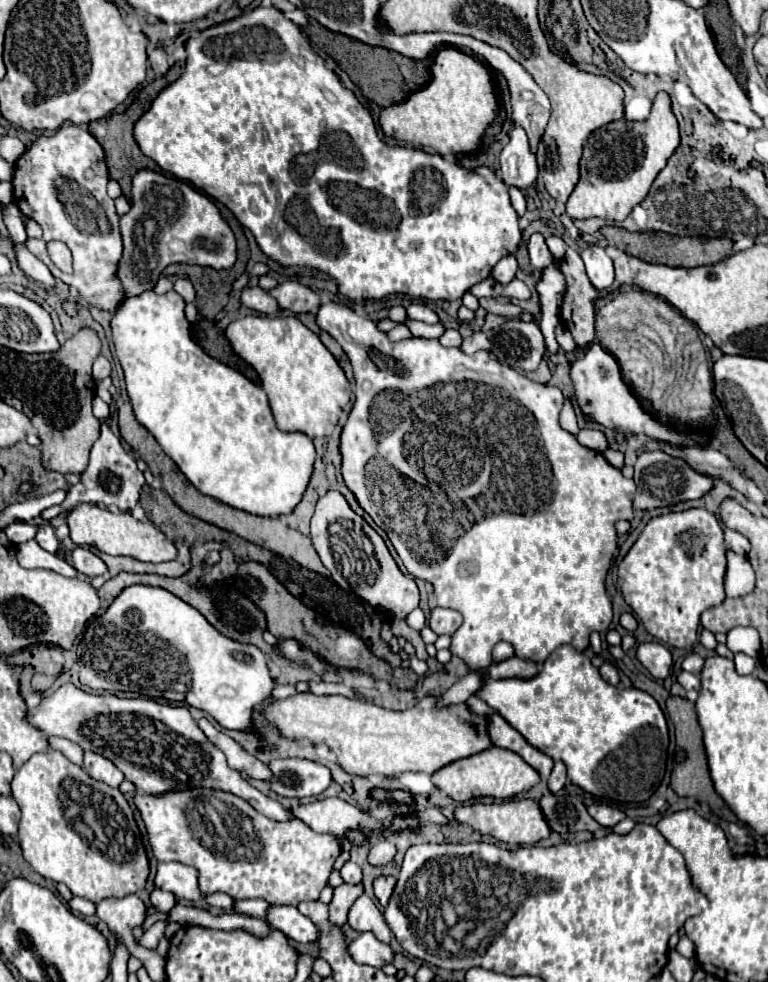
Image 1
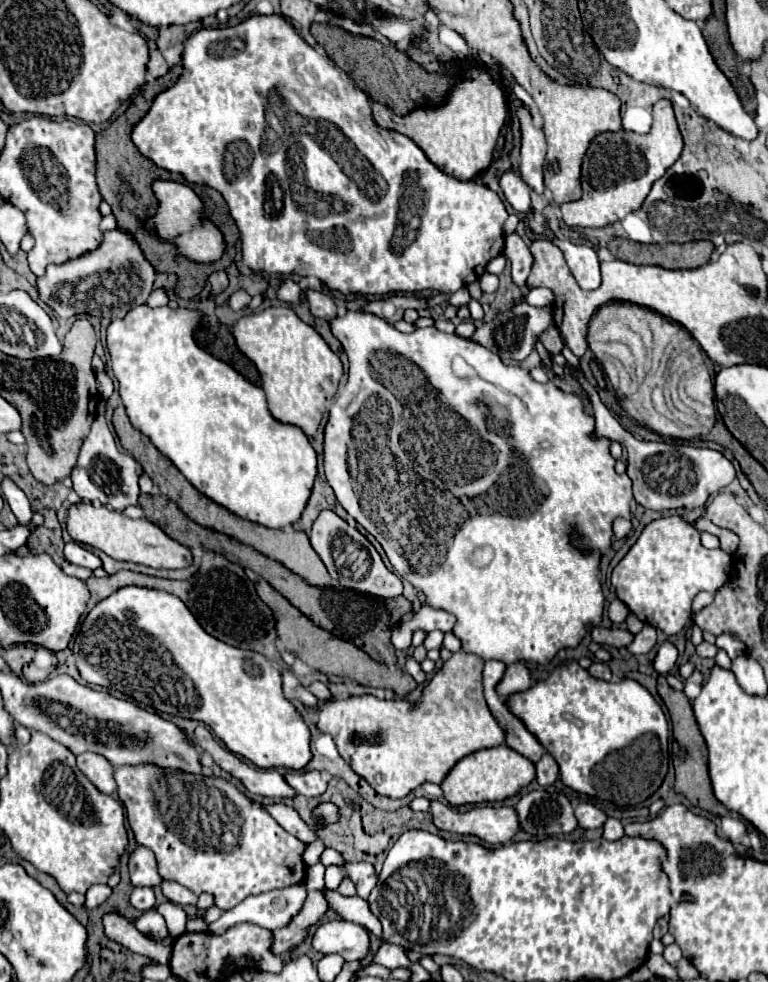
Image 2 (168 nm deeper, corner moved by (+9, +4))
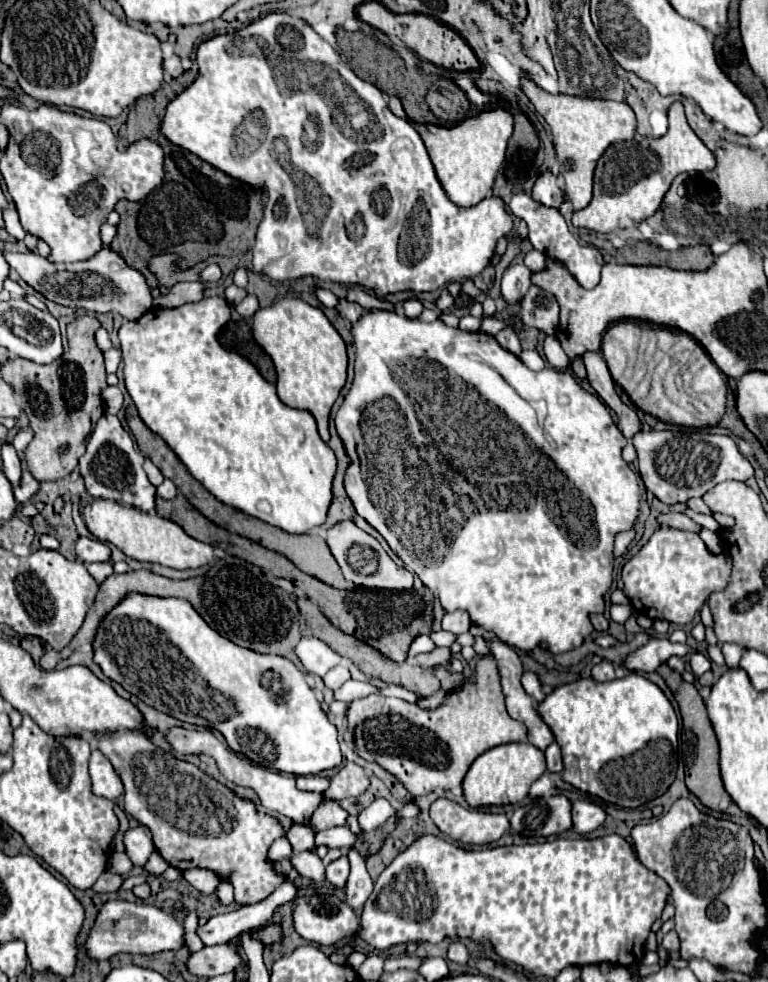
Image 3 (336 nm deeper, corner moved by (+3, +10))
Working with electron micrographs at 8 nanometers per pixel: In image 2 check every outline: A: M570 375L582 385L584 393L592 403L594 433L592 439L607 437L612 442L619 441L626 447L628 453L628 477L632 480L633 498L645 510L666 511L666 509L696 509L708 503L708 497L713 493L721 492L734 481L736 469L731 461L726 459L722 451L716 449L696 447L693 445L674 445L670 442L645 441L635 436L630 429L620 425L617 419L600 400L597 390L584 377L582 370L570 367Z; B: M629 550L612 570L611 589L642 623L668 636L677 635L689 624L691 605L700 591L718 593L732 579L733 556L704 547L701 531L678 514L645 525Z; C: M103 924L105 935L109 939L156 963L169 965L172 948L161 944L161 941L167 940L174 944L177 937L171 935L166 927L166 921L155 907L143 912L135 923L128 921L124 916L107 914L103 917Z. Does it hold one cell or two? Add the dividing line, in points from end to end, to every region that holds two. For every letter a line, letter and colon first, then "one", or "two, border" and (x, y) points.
A: one
B: one
C: two, border (134, 923), (133, 925), (140, 932), (160, 942)

